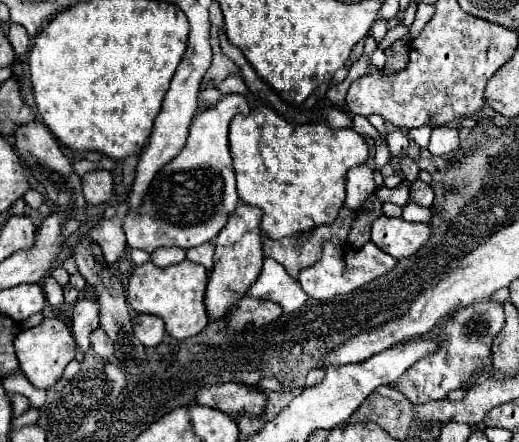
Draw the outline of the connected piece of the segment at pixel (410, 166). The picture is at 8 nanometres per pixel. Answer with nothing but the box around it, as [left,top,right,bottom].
[399,156,419,182]

